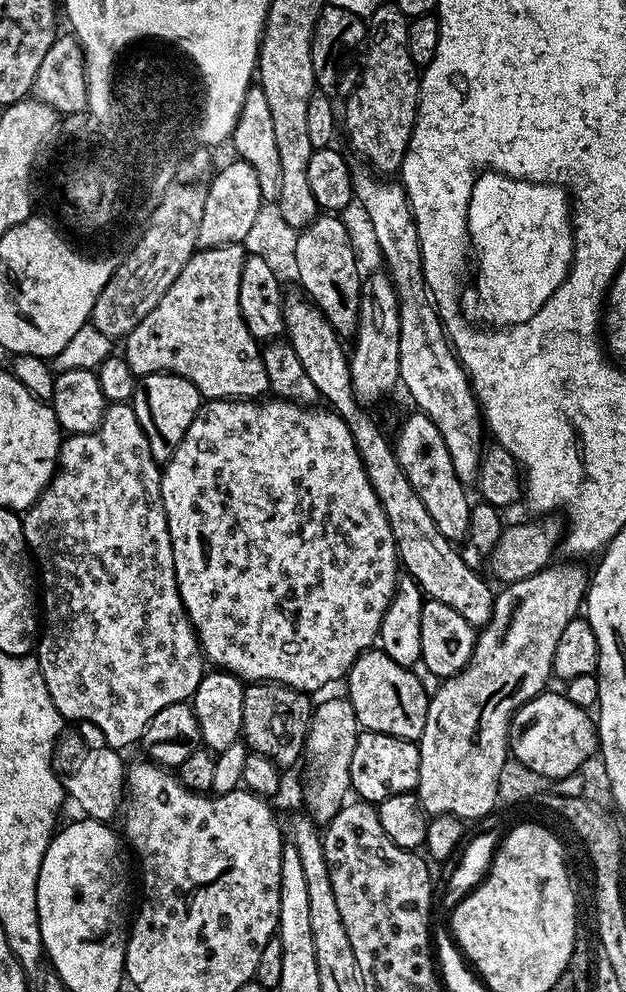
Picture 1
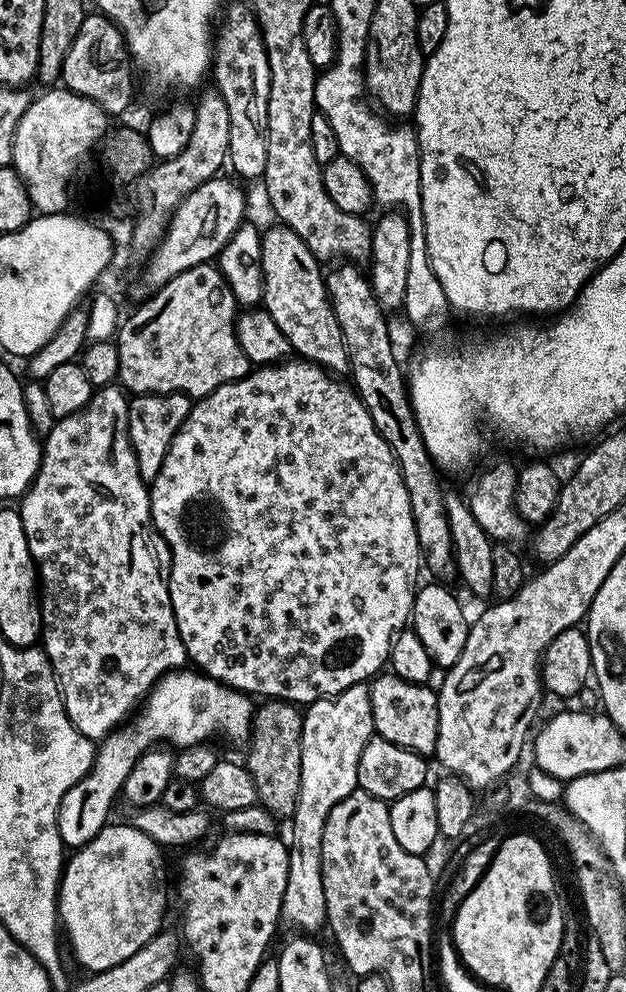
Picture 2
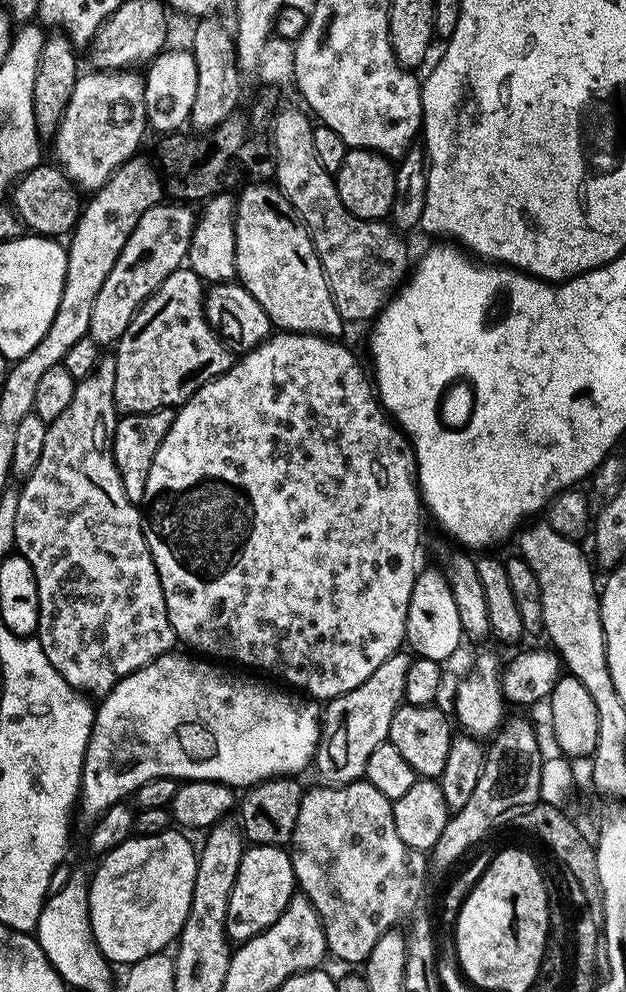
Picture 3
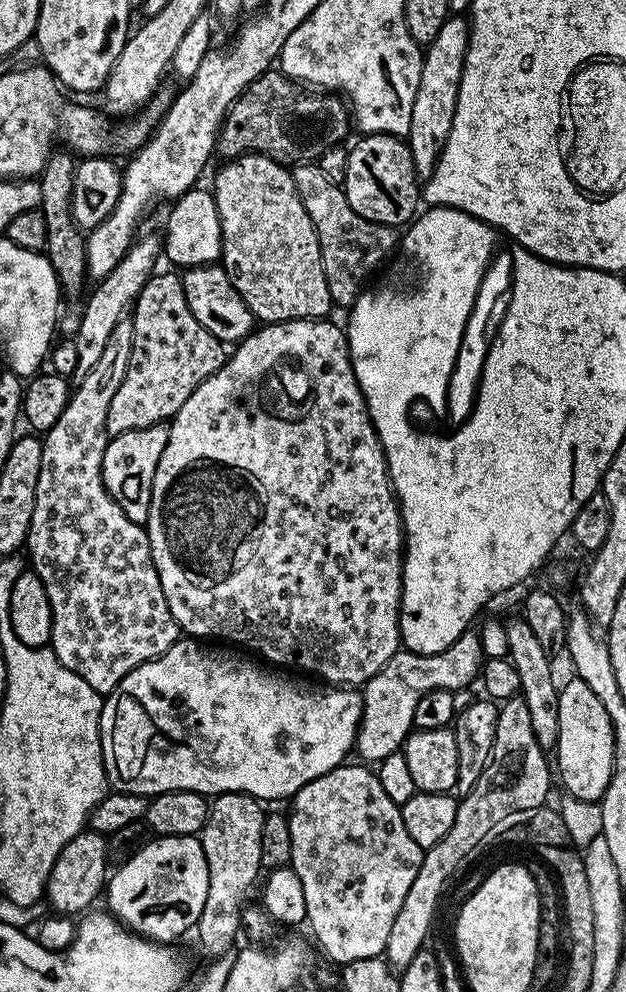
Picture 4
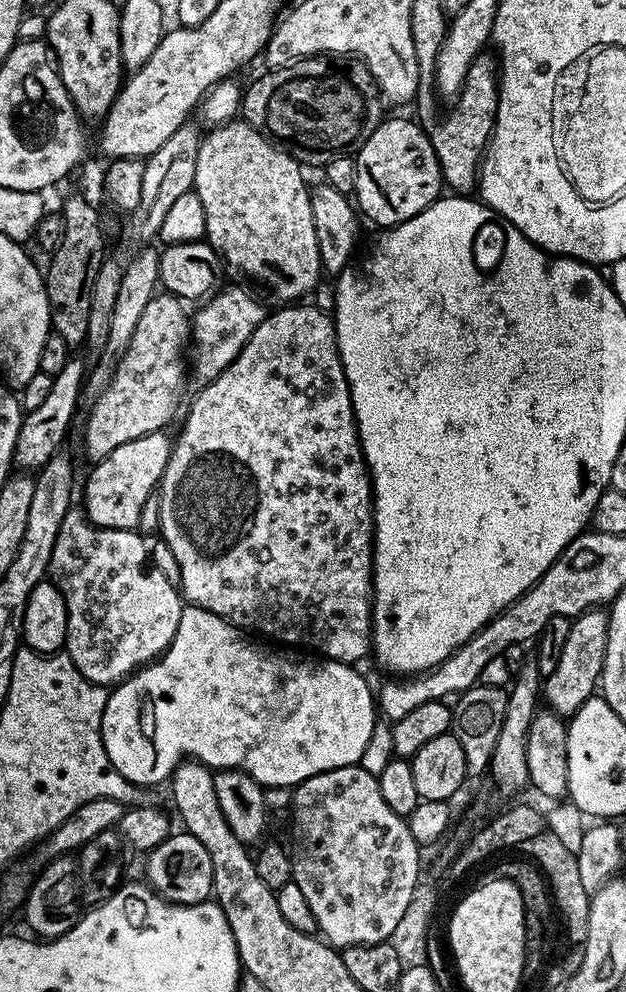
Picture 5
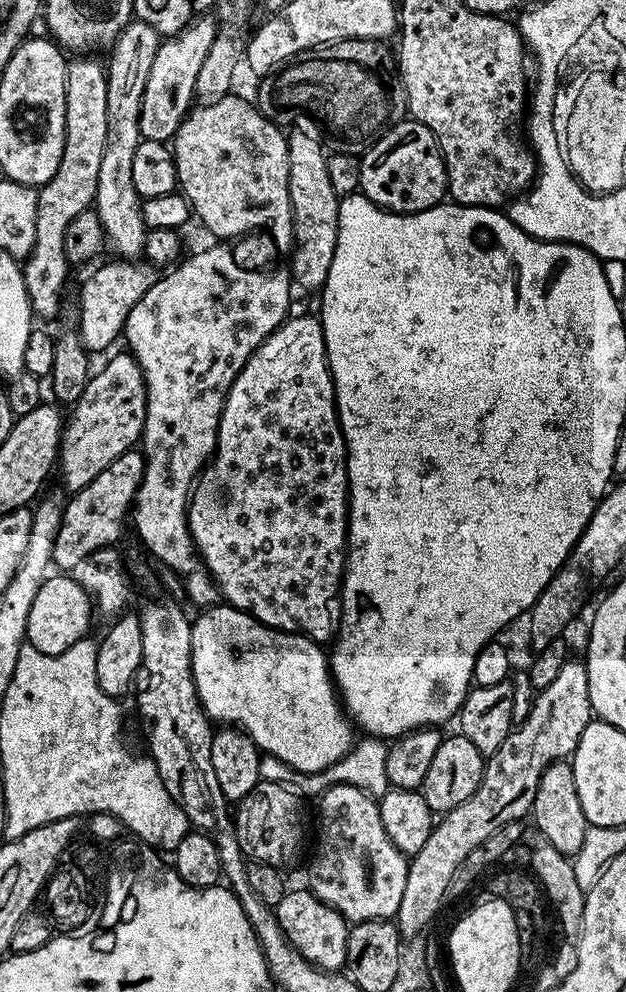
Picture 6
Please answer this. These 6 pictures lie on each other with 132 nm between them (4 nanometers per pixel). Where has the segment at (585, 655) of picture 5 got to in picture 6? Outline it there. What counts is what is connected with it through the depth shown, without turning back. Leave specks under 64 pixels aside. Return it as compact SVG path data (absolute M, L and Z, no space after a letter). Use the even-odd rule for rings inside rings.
M570 658L562 666L561 672L555 676L554 682L535 693L526 722L515 725L506 742L502 742L502 746L498 746L498 750L494 750L494 754L487 757L482 782L478 782L478 790L474 790L474 794L470 794L470 798L466 798L462 806L454 806L449 812L443 813L433 823L430 838L426 838L422 850L418 850L418 854L409 859L406 887L394 917L401 937L409 938L423 933L426 928L424 924L430 923L439 914L440 907L446 904L454 870L458 870L458 866L464 861L466 854L474 850L474 846L482 846L482 842L486 842L486 838L490 838L494 830L515 820L523 821L531 813L534 794L538 794L538 782L542 782L542 774L555 760L568 760L571 757L582 738L582 730L586 730L586 726L591 724L593 719L588 665L581 661L579 664L576 658Z

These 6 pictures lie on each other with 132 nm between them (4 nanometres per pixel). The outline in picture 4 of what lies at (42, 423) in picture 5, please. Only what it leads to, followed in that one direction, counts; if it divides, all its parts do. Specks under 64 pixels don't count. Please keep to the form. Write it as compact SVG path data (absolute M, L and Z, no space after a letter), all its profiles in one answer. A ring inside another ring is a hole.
M141 236L132 244L121 262L116 265L113 272L103 280L99 281L92 294L89 296L84 310L81 309L79 326L77 332L72 336L77 351L77 365L71 376L73 381L78 382L90 374L90 369L98 362L99 356L103 353L107 339L114 330L114 326L123 319L129 306L135 301L136 296L141 292L142 286L155 273L154 266L162 252L161 239L154 236Z

